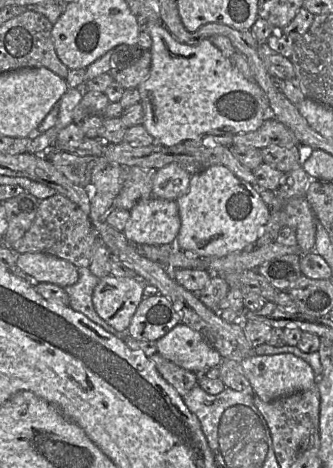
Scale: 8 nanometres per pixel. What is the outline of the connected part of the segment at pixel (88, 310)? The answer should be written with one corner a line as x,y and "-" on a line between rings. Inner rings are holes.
88,267
78,268
78,271
78,281
64,288
69,297
69,307
85,315
90,321
103,328
106,332
123,340
125,334
118,333
106,324
94,309
92,295
100,279
93,275

